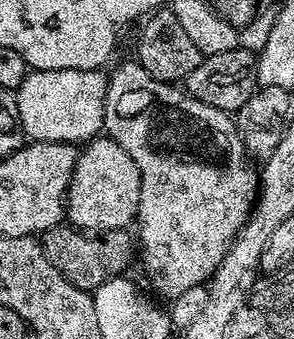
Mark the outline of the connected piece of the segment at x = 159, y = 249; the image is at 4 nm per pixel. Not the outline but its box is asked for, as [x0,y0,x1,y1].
[104,61,260,297]

